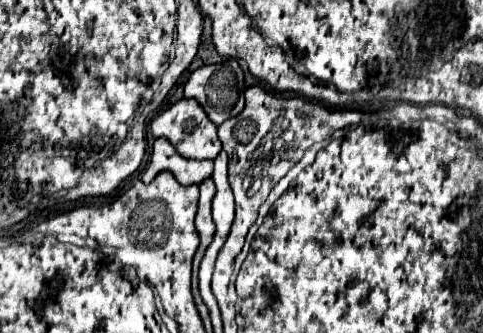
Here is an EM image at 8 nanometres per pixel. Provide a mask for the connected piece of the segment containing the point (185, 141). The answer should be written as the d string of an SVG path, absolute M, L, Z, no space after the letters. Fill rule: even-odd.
M183 98L175 102L171 108L167 108L165 112L161 112L151 122L151 132L155 138L159 136L167 138L175 146L175 150L185 158L197 158L197 160L211 158L213 160L221 152L221 140L217 138L217 124L209 122L209 116L201 108L201 104L193 98Z

